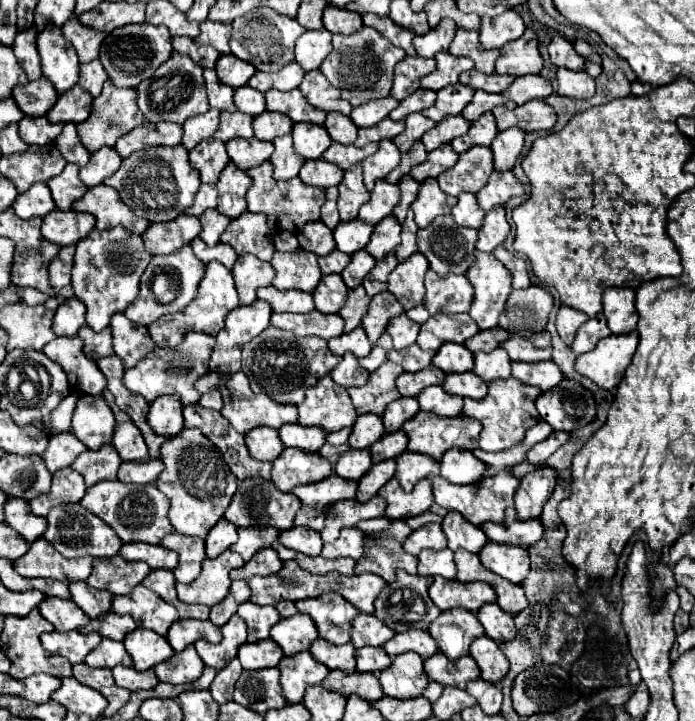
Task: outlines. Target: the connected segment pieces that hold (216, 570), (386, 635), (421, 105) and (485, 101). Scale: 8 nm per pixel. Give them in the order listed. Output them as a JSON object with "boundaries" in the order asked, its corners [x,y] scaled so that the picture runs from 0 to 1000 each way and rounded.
{"boundaries":[[[[322,764],[311,775],[294,775],[291,795],[271,811],[253,811],[256,831],[265,836],[288,836],[308,842],[317,836],[331,814],[331,792],[348,786],[351,775],[337,764]]],[[[518,850],[509,861],[506,861],[506,892],[512,900],[527,897],[527,895],[553,895],[558,886],[564,886],[564,875],[547,864],[547,859],[541,859],[538,853],[527,853]]],[[[601,123],[601,126],[596,126],[587,137],[578,137],[578,140],[576,140],[576,146],[561,157],[561,165],[567,165],[567,168],[581,168],[590,157],[610,154],[613,148],[624,146],[624,140],[627,140],[627,126]]],[[[685,126],[685,129],[682,129],[682,135],[679,135],[679,140],[668,148],[665,162],[668,162],[671,168],[682,168],[682,165],[688,165],[694,157],[708,154],[708,151],[711,151],[711,148],[717,148],[717,146],[742,148],[737,140],[725,137],[722,132],[711,132],[711,129],[699,129],[699,126]]]]}

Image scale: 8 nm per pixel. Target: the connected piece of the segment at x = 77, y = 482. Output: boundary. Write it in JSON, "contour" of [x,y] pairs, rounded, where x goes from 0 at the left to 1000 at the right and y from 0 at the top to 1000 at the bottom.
{"contour":[[[101,648],[83,650],[75,659],[75,678],[72,678],[72,684],[46,692],[43,703],[46,703],[49,714],[66,717],[75,703],[112,698],[121,689],[121,684],[124,684],[124,673],[121,673],[121,664],[118,664],[115,656],[109,656]]]}

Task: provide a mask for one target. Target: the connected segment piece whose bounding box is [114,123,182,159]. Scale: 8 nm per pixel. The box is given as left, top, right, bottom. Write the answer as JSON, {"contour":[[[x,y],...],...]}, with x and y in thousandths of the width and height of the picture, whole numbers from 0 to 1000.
{"contour":[[[204,171],[201,176],[190,179],[184,187],[167,196],[164,207],[181,221],[187,212],[222,204],[222,201],[242,201],[250,204],[262,196],[262,176],[253,171]]]}

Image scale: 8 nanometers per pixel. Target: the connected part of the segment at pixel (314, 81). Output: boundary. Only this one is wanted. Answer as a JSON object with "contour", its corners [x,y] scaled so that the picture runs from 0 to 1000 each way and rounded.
{"contour":[[[458,96],[443,98],[437,104],[437,110],[432,115],[432,126],[443,137],[446,146],[452,146],[455,151],[463,151],[469,157],[486,154],[492,160],[504,160],[504,154],[506,154],[506,146],[501,146],[501,143],[495,143],[495,137],[489,137],[489,129],[483,129],[483,121],[478,121]]]}

